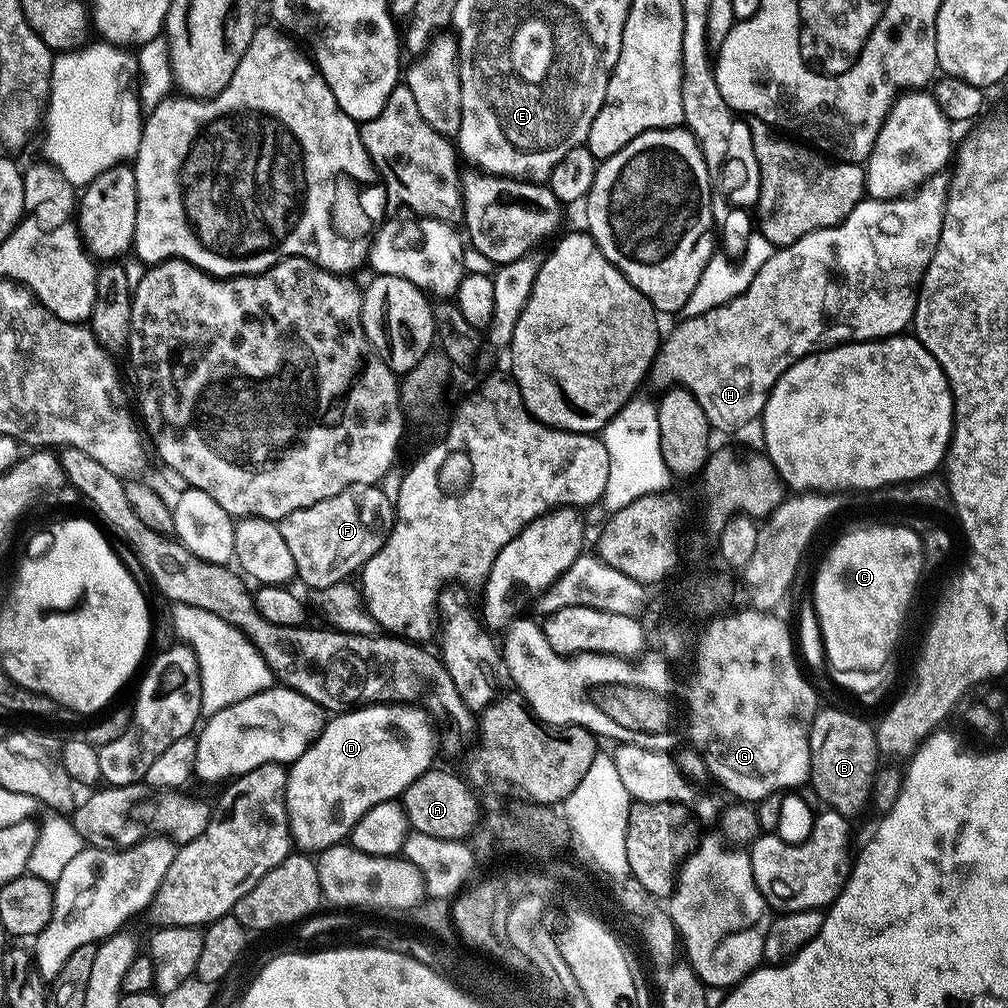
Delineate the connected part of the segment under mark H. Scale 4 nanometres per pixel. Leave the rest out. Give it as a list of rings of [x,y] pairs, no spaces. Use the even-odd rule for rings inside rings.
[[[932,176],[915,194],[899,200],[865,198],[836,227],[819,228],[792,245],[777,247],[770,262],[754,274],[754,282],[738,298],[704,316],[681,319],[680,325],[663,337],[650,369],[650,384],[652,380],[659,390],[675,385],[694,394],[713,429],[740,428],[763,413],[778,378],[802,357],[845,342],[901,335],[916,315],[916,294],[942,234],[945,195],[945,177]]]

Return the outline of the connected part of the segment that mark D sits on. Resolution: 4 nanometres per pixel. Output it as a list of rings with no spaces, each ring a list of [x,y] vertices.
[[[376,703],[353,707],[351,710],[344,710],[340,713],[342,713],[341,716],[336,716],[333,720],[331,717],[325,723],[324,729],[320,732],[320,737],[288,768],[288,781],[286,782],[286,794],[284,795],[284,805],[288,811],[288,828],[292,832],[293,845],[304,854],[319,854],[325,848],[332,848],[336,844],[347,841],[352,835],[353,826],[360,821],[362,814],[366,814],[366,810],[370,810],[387,800],[396,800],[403,797],[406,789],[424,772],[433,767],[435,760],[432,759],[438,756],[438,736],[434,731],[434,724],[429,713],[423,707],[408,703]]]

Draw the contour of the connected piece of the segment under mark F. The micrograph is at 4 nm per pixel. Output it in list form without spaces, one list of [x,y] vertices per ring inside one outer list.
[[[355,484],[342,494],[334,494],[334,498],[322,498],[322,502],[314,502],[314,506],[306,506],[302,510],[294,510],[294,514],[286,514],[279,520],[282,538],[286,538],[286,546],[290,546],[290,554],[294,554],[296,576],[305,584],[305,589],[334,586],[349,578],[355,577],[363,569],[364,564],[388,541],[392,526],[396,523],[396,509],[391,495],[383,492],[383,487],[374,484]]]

